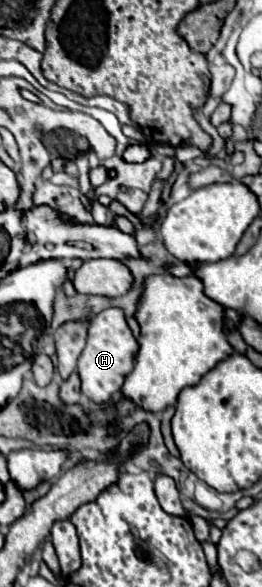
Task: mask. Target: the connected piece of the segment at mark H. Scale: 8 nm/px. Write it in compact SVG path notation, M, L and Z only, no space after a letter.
M108 307L106 311L100 311L88 327L86 347L78 359L82 395L86 395L94 403L106 403L114 393L118 393L122 389L126 375L134 367L136 355L138 355L138 341L132 335L132 331L126 323L126 315L122 315L122 309Z

